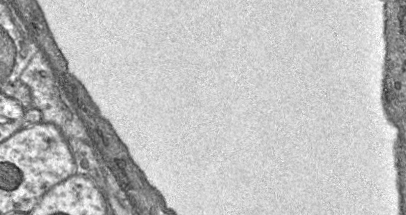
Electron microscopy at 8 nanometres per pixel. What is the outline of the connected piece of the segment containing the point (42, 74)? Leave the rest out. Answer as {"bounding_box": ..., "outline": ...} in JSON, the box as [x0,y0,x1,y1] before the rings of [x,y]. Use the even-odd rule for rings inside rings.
{"bounding_box":[20,52,93,145],"outline":[[[40,52],[33,56],[20,80],[29,87],[31,107],[41,111],[42,122],[55,125],[65,141],[74,138],[93,145]]]}

